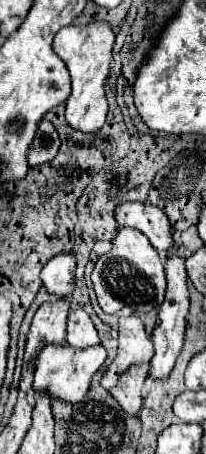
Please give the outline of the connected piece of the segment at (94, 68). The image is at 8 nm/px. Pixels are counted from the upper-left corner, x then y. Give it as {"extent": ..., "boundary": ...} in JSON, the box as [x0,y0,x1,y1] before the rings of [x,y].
{"extent":[53,21,115,133],"boundary":[[[95,21],[91,25],[69,25],[55,35],[53,51],[65,63],[73,81],[73,91],[65,103],[65,119],[77,131],[95,133],[105,123],[107,117],[105,79],[111,67],[113,43],[115,43],[115,31],[105,21]]]}

